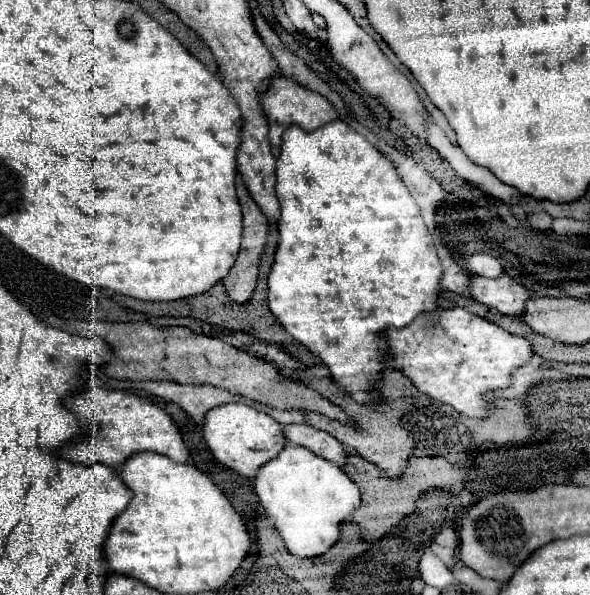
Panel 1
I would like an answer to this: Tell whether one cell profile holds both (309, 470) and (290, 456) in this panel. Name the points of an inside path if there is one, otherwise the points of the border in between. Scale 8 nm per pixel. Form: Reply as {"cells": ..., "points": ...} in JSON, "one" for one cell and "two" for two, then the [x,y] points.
{"cells":"one","points":[[302,458]]}

